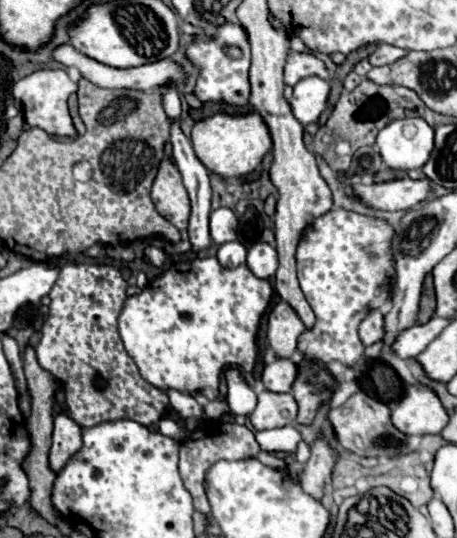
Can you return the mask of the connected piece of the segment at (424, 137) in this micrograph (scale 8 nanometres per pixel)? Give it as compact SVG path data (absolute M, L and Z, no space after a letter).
M420 116L394 120L380 130L376 146L394 170L422 168L434 148L434 128Z

